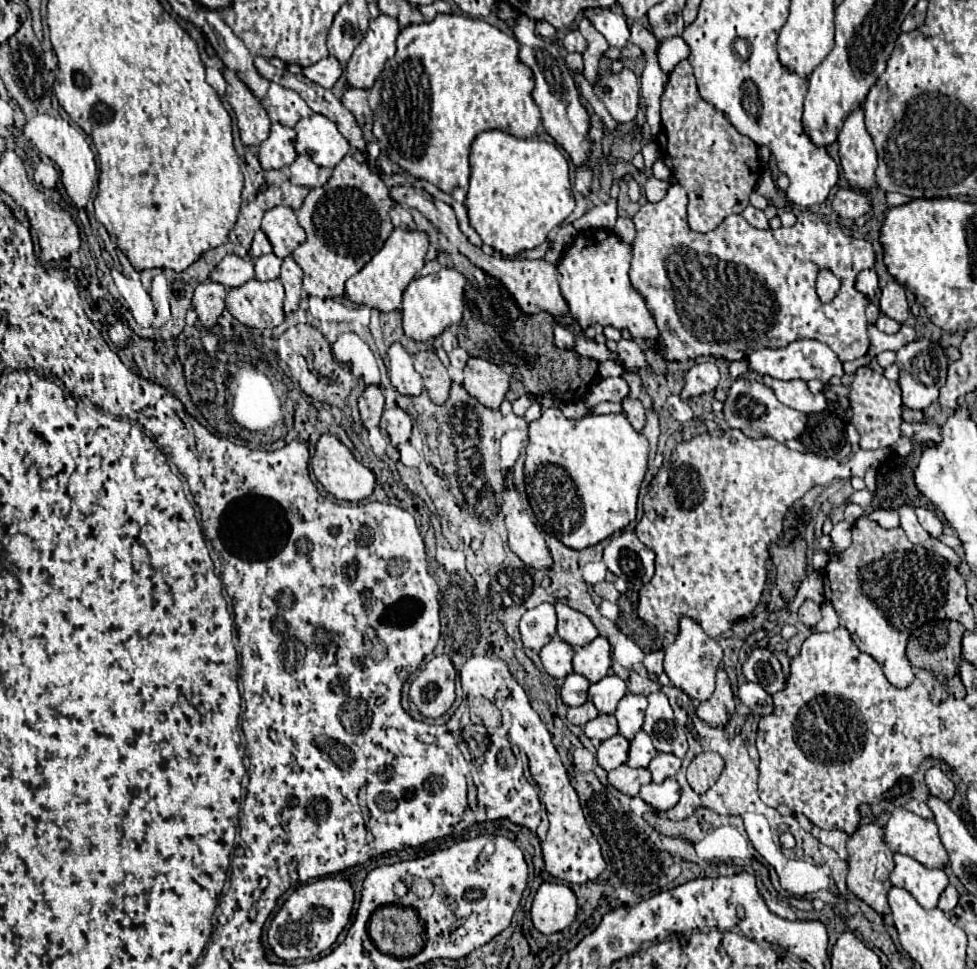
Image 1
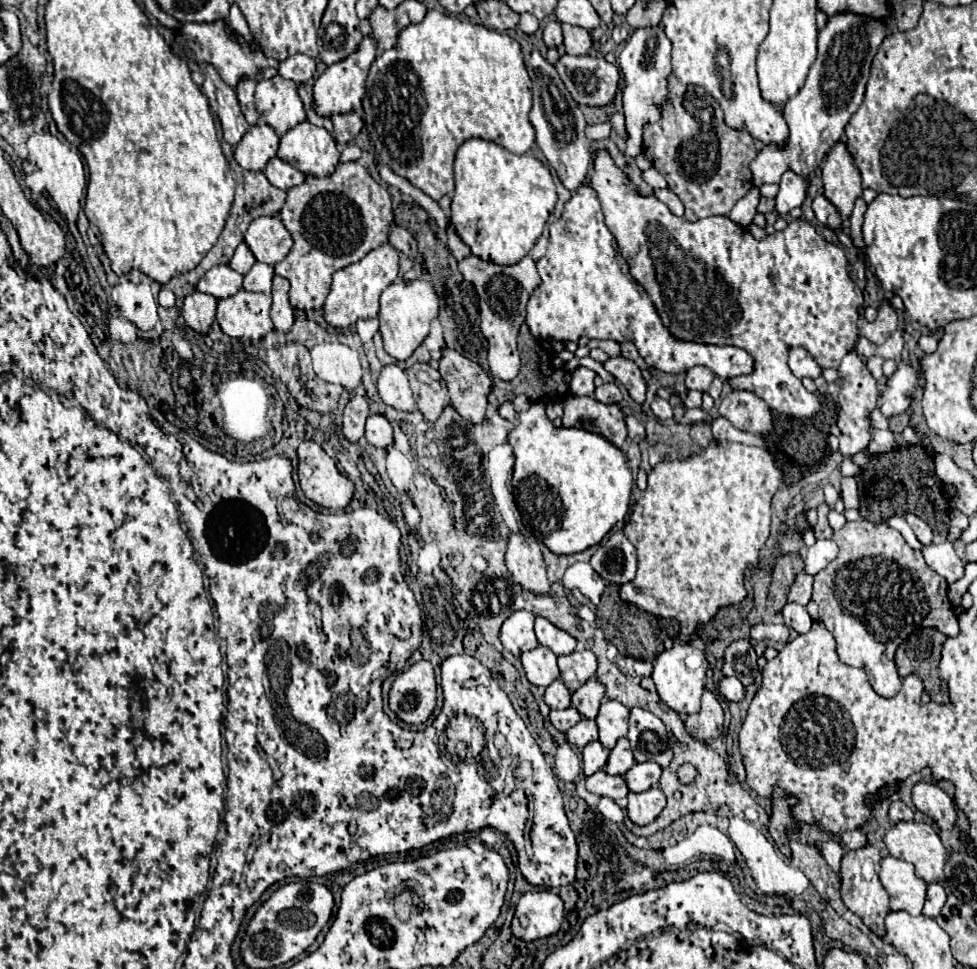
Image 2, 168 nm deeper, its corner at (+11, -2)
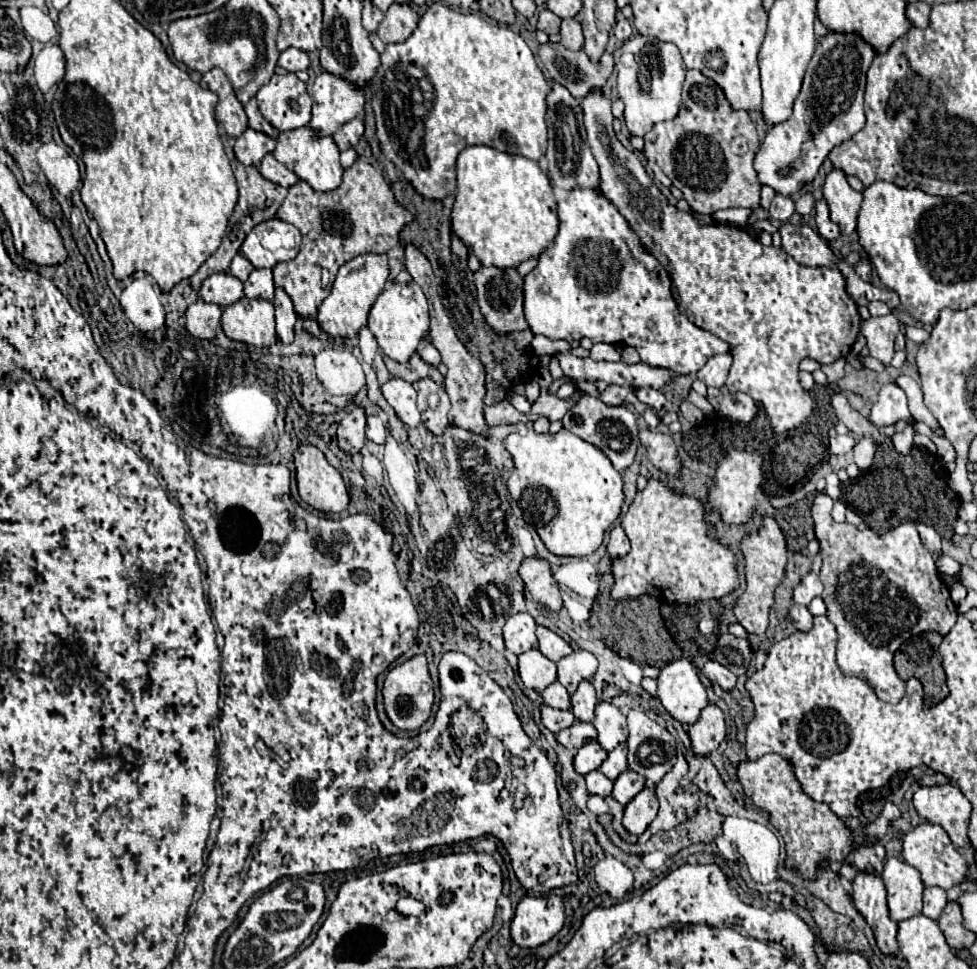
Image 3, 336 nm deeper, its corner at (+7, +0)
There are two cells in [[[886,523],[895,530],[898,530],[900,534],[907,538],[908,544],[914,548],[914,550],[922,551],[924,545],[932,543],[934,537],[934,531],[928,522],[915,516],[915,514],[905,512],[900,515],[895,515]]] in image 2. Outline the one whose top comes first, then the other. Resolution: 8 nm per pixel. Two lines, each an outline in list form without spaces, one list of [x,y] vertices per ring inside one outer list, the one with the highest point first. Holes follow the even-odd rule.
[[[905,512],[904,520],[907,522],[908,526],[912,529],[917,540],[923,545],[929,545],[932,543],[934,537],[934,531],[928,522],[915,516],[915,514]]]
[[[901,513],[900,515],[895,515],[892,518],[889,518],[889,520],[886,521],[886,523],[895,530],[898,530],[900,534],[904,535],[904,537],[907,538],[908,544],[914,548],[914,550],[920,550],[922,551],[922,548],[924,548],[924,545],[917,540],[917,536],[915,536],[912,529],[908,526],[907,522],[904,520],[904,514]]]

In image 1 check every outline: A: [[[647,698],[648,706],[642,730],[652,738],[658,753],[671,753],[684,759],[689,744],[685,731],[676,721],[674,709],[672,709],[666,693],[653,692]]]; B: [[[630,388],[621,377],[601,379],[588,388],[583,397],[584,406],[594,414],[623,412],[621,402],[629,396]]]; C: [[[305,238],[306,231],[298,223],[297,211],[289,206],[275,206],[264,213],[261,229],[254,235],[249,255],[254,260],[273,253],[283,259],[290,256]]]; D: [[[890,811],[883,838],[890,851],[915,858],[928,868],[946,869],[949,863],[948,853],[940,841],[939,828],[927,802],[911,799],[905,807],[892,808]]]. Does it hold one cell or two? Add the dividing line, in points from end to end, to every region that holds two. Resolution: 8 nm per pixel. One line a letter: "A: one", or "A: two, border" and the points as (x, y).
A: one
B: two, border (620, 403), (605, 400), (600, 401), (589, 409)
C: two, border (260, 229), (267, 237), (273, 252)
D: two, border (904, 807), (922, 817), (932, 819)

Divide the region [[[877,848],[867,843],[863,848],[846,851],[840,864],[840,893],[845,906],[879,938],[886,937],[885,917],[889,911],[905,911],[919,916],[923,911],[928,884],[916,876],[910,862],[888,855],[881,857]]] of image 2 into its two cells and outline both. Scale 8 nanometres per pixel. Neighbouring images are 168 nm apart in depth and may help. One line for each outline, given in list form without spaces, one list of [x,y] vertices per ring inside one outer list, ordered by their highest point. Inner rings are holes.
[[[867,843],[863,848],[846,851],[840,864],[840,893],[845,906],[879,938],[886,937],[885,917],[890,911],[888,892],[879,880],[882,857],[877,848]]]
[[[888,855],[882,858],[878,875],[888,892],[890,911],[921,915],[928,884],[916,876],[913,864]]]

